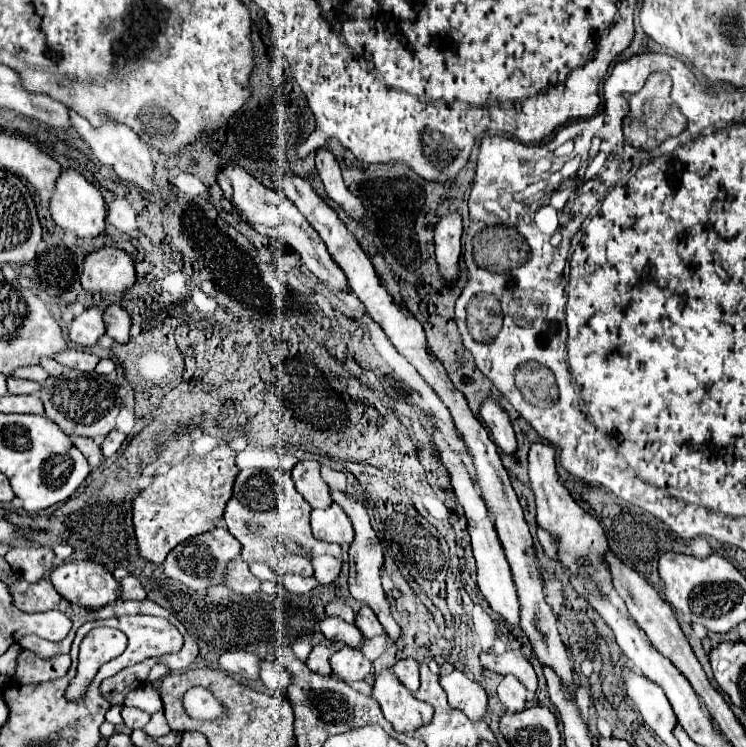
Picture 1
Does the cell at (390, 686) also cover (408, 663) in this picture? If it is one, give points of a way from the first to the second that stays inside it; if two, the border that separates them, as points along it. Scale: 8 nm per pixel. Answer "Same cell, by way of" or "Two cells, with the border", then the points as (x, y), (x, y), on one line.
Two cells, with the border (391, 669), (393, 674), (399, 679), (399, 682), (406, 689), (414, 693)

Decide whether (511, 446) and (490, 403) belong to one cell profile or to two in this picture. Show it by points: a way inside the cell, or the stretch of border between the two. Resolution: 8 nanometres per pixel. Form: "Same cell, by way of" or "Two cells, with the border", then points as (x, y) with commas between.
Same cell, by way of (501, 424)

